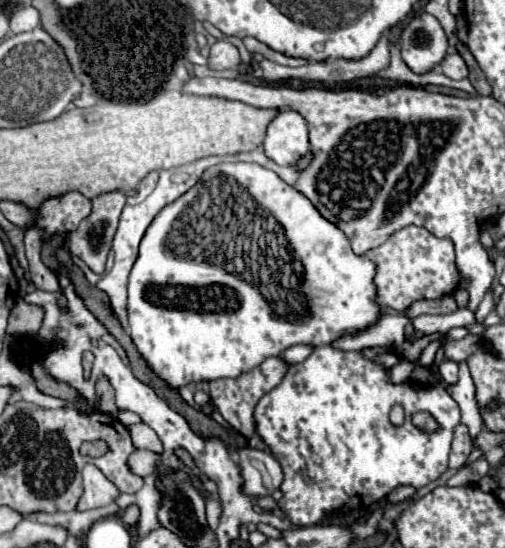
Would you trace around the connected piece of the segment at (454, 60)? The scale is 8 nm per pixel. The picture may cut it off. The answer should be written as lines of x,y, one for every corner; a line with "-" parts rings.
459,53
447,55
443,59
443,63
441,63
441,69
451,79
465,79
469,75
469,69
465,67
465,61
463,61
463,57

